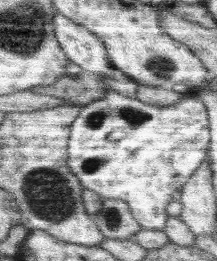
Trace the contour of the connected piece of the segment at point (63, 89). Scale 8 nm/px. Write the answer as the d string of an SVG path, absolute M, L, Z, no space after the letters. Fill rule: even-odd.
M81 70L75 76L65 74L49 86L34 86L30 91L65 100L67 106L83 107L107 96L107 74Z

